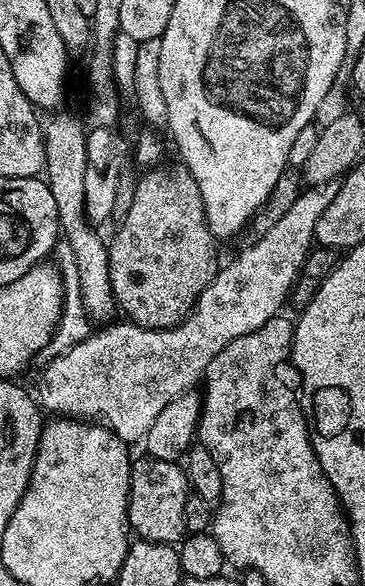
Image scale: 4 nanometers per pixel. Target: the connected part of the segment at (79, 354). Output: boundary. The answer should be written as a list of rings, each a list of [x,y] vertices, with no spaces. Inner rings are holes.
[[[327,182],[321,186],[308,186],[301,189],[298,200],[287,210],[286,216],[262,236],[262,240],[243,247],[233,262],[228,262],[217,269],[214,280],[198,296],[196,306],[184,321],[165,330],[148,330],[145,326],[135,325],[127,320],[120,320],[117,326],[108,326],[105,330],[92,332],[81,343],[75,344],[68,352],[63,352],[43,367],[44,375],[40,378],[38,402],[45,411],[56,410],[57,415],[95,420],[103,424],[126,444],[139,443],[150,432],[150,424],[158,420],[158,412],[166,408],[178,396],[189,393],[201,385],[204,370],[238,336],[246,336],[266,320],[281,313],[280,305],[289,301],[292,286],[300,274],[302,264],[313,249],[316,236],[316,225],[322,220],[322,212],[330,208],[330,200],[340,191],[340,182]]]

